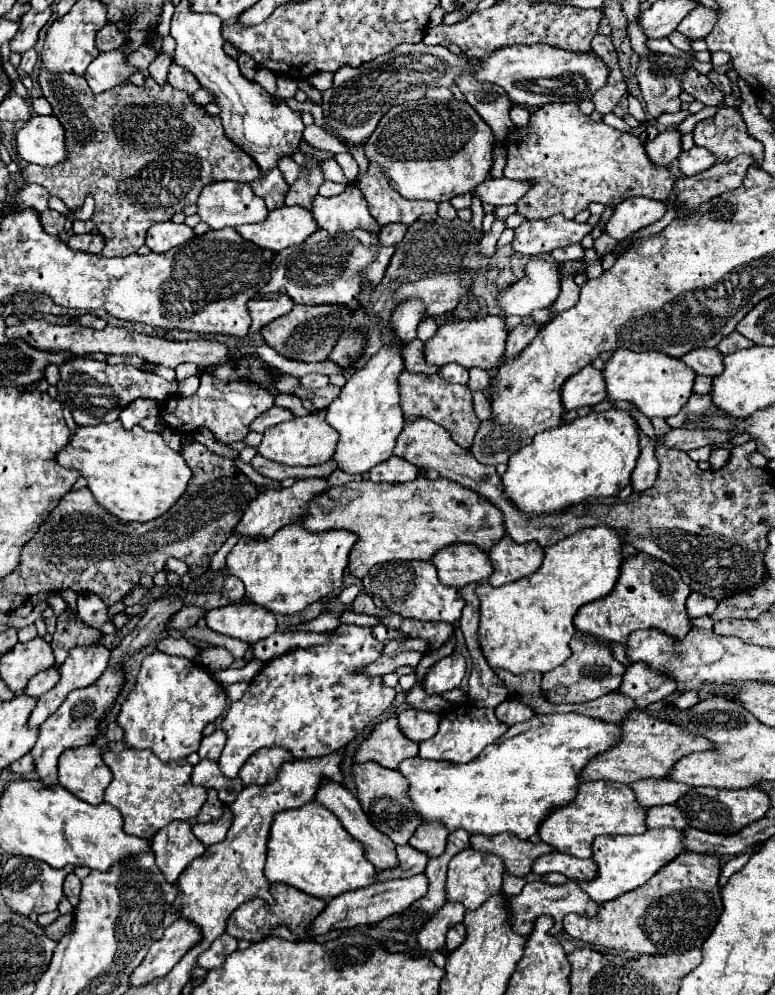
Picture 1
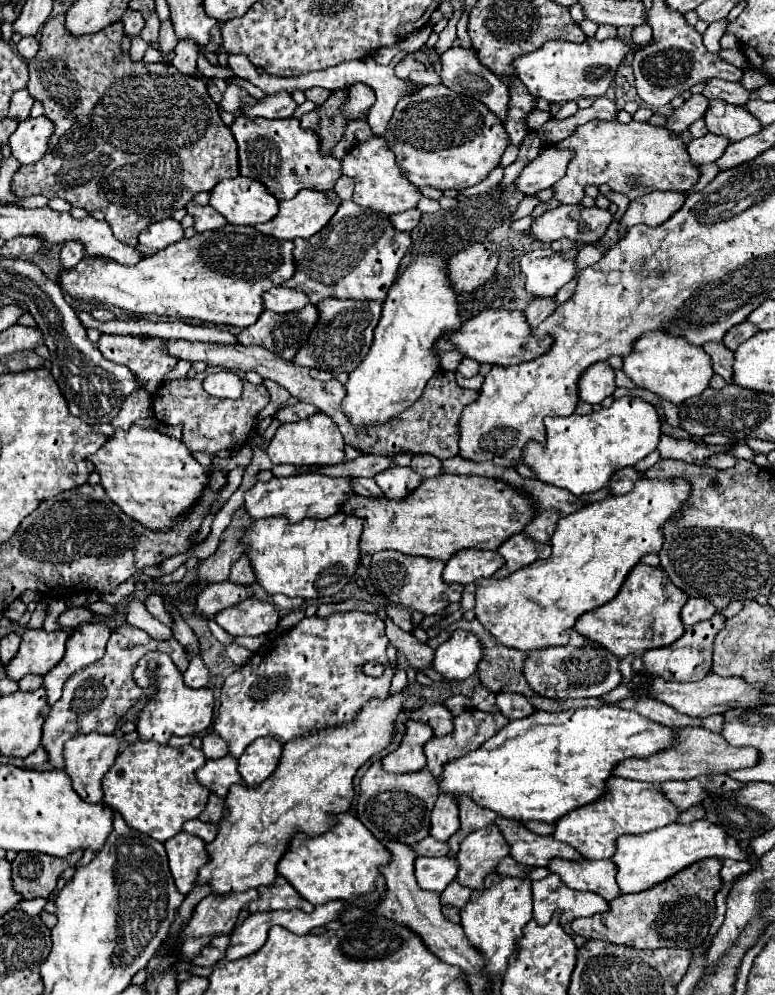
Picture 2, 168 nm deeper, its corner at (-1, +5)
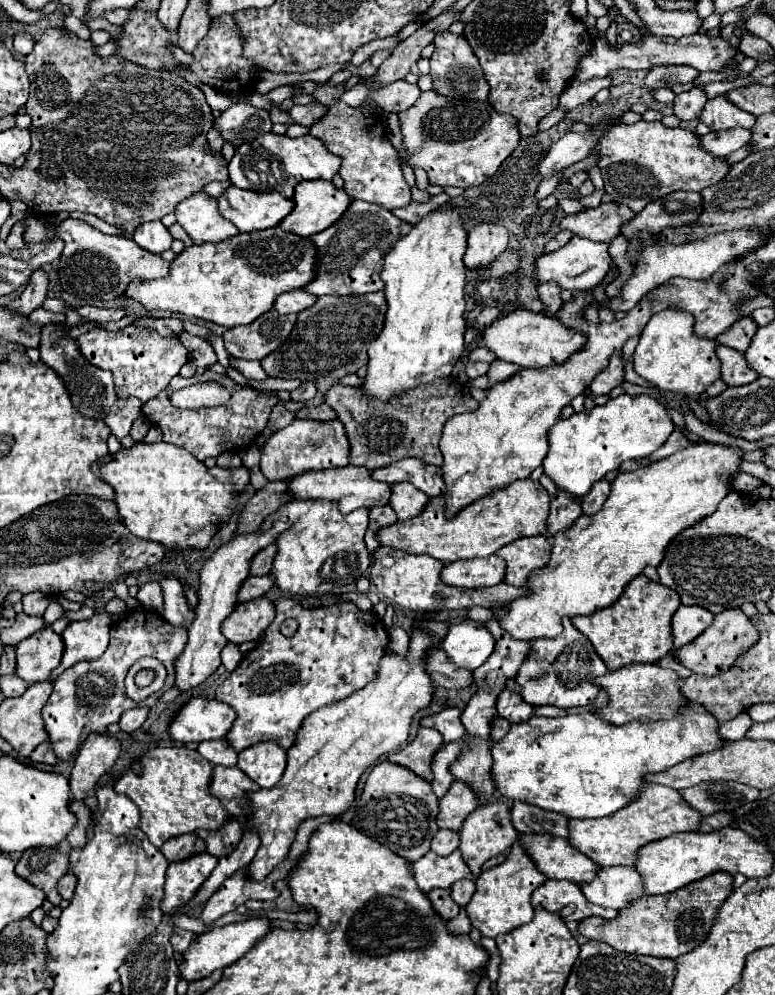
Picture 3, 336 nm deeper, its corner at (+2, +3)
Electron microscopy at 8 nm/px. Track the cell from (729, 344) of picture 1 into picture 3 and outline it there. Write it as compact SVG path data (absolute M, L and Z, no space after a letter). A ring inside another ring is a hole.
M749 316L741 318L739 322L735 322L735 326L731 326L731 330L719 334L717 342L725 344L725 346L731 346L731 348L735 348L739 352L745 352L747 346L751 344L751 340L753 340L757 328L759 326L753 322L753 318L749 318Z

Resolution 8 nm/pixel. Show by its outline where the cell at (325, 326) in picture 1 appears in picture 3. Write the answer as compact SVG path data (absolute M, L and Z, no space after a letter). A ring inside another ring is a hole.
M269 310L247 326L225 330L225 350L235 358L263 360L287 340L289 332L295 326L295 320L297 314L281 316L277 310Z

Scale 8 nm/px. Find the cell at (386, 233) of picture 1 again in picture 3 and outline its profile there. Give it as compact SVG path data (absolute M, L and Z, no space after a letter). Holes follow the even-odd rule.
M441 192L439 196L433 196L433 198L429 198L427 202L413 202L413 200L411 200L407 206L403 206L403 208L395 208L393 214L395 214L397 218L409 222L409 224L417 224L425 214L429 214L429 212L435 210L437 206L447 204L449 201L450 197L447 196L445 192Z

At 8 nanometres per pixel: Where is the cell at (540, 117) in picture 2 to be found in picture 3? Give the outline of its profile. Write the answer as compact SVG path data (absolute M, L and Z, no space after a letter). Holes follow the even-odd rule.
M611 76L591 78L591 80L585 80L585 82L573 80L571 86L561 94L559 108L573 110L575 106L579 106L579 104L583 104L583 102L589 102L589 100L591 100L599 90L603 90L603 88L611 88Z

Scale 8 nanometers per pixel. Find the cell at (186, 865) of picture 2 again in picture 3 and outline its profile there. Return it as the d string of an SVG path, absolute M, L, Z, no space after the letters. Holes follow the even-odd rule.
M203 852L185 862L169 864L163 886L163 914L177 914L209 878L217 860Z

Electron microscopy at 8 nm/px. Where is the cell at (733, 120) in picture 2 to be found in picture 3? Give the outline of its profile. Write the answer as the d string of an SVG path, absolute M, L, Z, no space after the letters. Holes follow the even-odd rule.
M723 96L711 98L701 116L701 122L705 122L711 130L729 130L729 128L753 128L755 116L749 112L743 112L733 102L729 102Z

